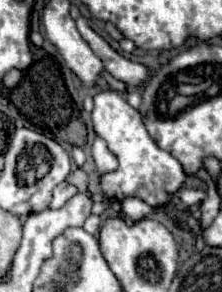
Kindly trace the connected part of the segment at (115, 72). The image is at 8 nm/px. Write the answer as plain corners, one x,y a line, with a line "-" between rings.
83,17
77,19
77,29
81,33
81,37
89,43
89,47
97,53
97,57
103,61
103,67
119,81
131,85
131,87
139,87
147,77
149,77
149,69
143,67
141,63
129,61
123,55
119,55
115,49
111,49
111,45
97,35

